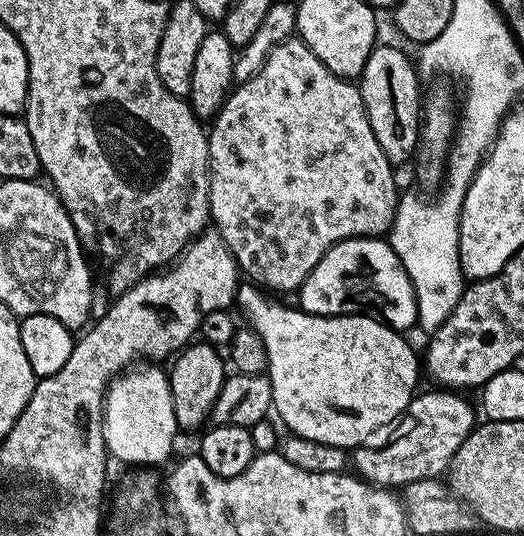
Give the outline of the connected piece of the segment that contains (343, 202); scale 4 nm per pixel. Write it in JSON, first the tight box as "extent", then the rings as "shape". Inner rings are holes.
{"extent":[207,39,401,293],"shape":[[[292,39],[273,47],[269,59],[261,67],[257,76],[236,84],[227,94],[219,112],[215,114],[209,125],[207,134],[209,143],[209,159],[211,160],[211,186],[209,187],[209,214],[210,224],[229,247],[240,270],[247,273],[252,282],[266,287],[268,290],[276,289],[279,293],[287,293],[302,289],[305,279],[321,263],[321,259],[333,248],[338,241],[347,241],[350,237],[382,238],[390,234],[391,224],[395,222],[395,212],[399,206],[401,189],[395,186],[395,173],[391,161],[381,151],[381,143],[377,143],[377,135],[373,135],[373,127],[369,127],[367,112],[359,94],[358,84],[352,83],[348,78],[333,75],[305,42]]]}

